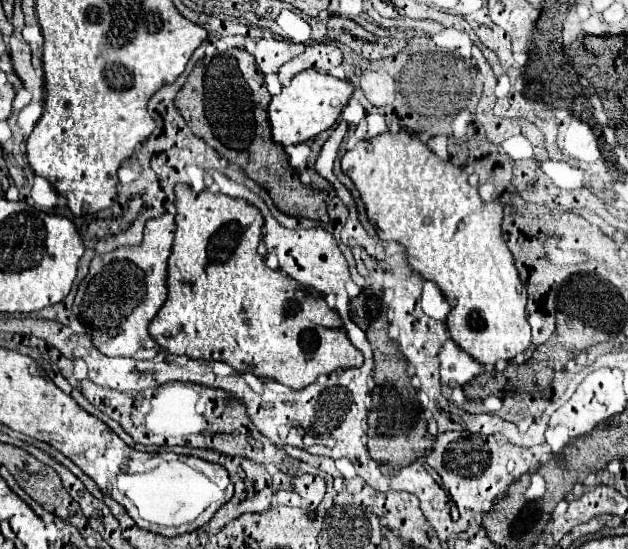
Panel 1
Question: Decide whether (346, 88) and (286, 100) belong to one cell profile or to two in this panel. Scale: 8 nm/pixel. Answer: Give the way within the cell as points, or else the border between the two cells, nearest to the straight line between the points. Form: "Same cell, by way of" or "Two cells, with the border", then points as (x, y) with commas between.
Same cell, by way of (314, 99)

